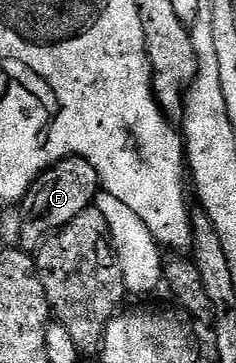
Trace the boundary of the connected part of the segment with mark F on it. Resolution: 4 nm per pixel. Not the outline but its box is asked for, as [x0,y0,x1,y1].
[19,155,101,253]

